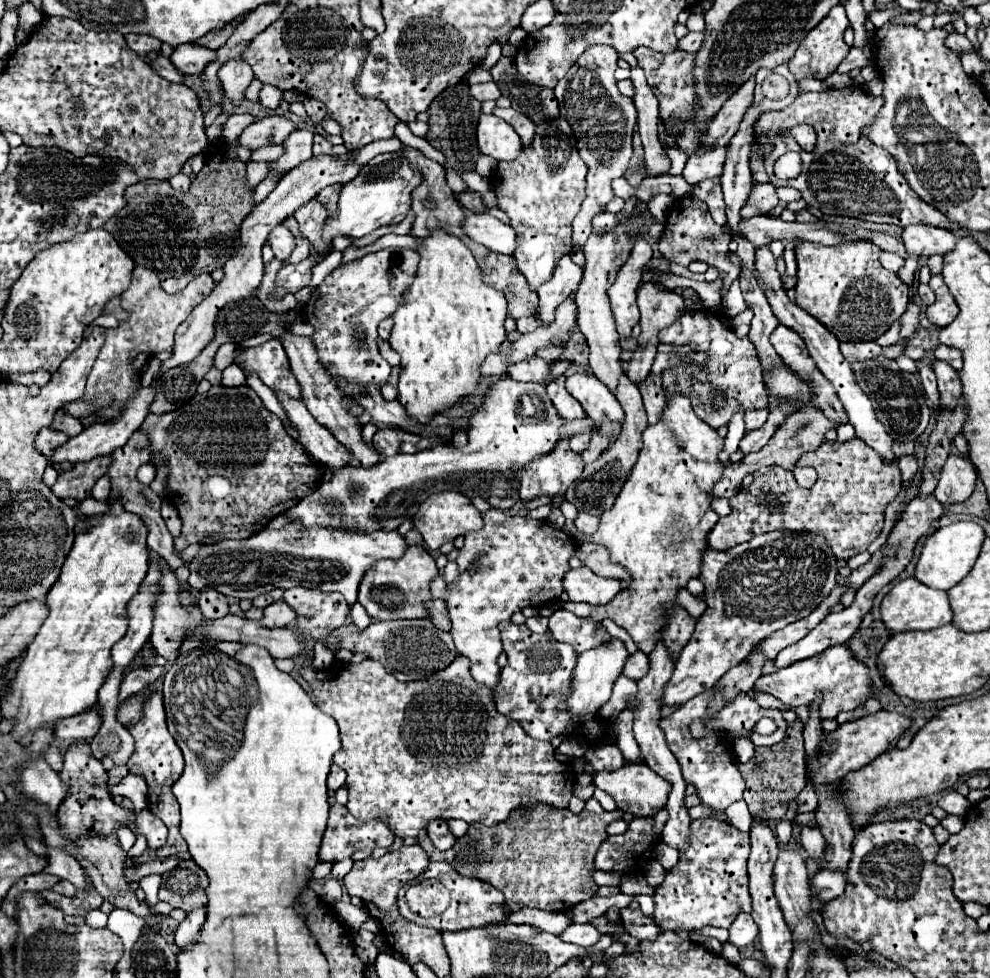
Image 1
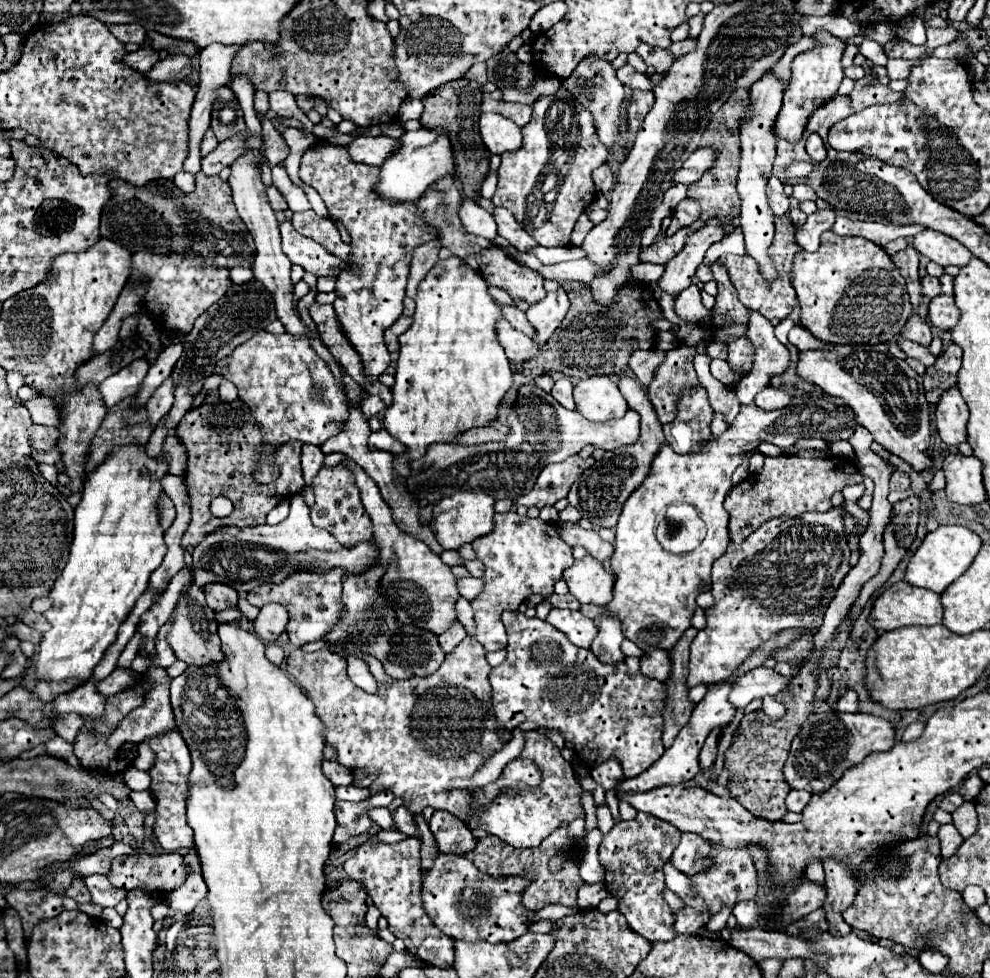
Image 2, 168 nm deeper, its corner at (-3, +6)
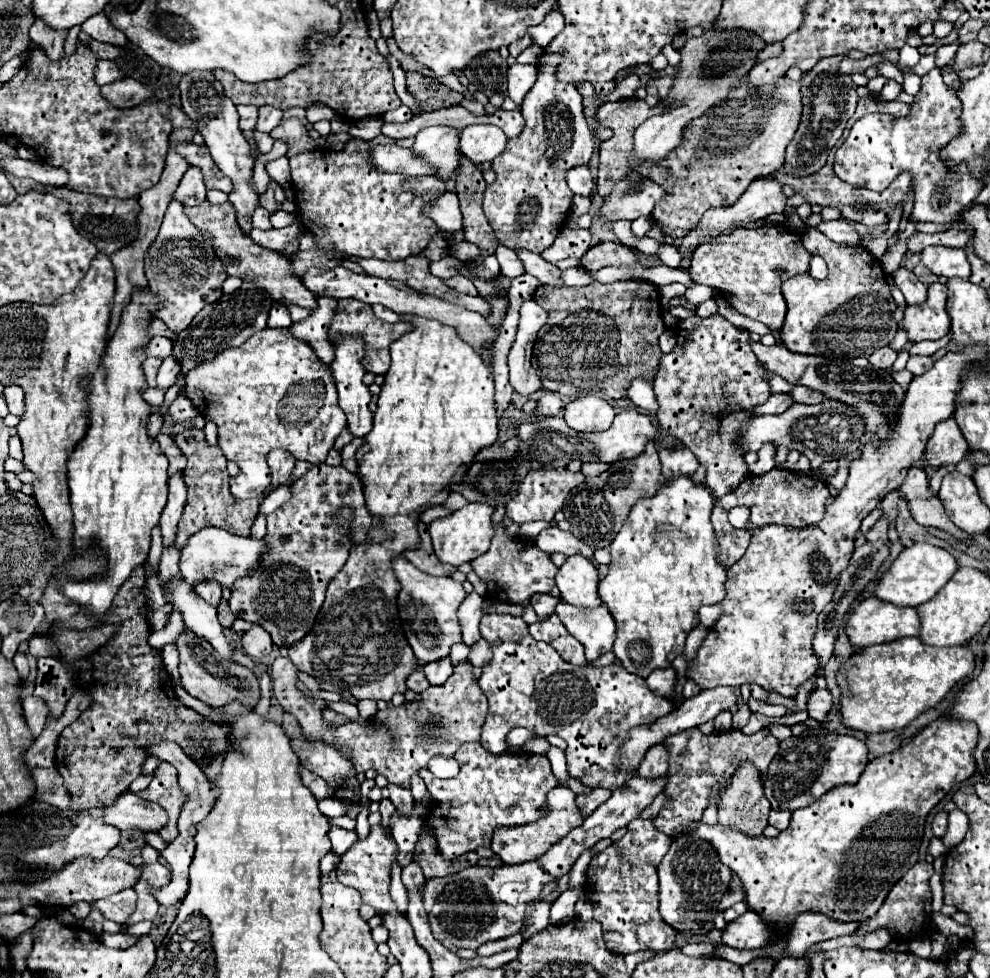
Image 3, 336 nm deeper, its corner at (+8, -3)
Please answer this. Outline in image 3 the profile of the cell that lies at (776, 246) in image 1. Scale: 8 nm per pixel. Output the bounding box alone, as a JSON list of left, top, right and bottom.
[690,226,810,330]

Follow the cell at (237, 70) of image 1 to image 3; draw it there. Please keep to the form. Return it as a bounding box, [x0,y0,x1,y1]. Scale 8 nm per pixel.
[266,156,290,186]

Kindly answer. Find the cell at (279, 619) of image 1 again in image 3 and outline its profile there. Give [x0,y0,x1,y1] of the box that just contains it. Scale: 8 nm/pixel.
[242,624,272,658]

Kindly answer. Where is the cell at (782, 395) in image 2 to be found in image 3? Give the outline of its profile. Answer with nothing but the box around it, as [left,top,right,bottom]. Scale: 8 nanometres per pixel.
[754,394,792,414]

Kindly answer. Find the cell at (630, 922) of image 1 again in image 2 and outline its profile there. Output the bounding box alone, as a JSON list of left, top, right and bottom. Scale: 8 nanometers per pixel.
[599,813,681,941]

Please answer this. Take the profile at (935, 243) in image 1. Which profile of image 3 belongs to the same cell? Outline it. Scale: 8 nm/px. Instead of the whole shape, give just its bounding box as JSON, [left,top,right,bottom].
[920,246,970,278]

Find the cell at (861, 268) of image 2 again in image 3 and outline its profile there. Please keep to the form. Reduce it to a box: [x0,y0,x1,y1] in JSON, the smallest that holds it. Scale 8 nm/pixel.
[780,228,898,358]

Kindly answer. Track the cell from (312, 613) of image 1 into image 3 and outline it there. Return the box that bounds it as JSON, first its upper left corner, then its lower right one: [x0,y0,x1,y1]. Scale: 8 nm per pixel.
[228,466,372,648]

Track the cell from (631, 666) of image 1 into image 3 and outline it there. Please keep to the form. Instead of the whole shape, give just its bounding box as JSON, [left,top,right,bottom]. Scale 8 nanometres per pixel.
[646,668,674,698]

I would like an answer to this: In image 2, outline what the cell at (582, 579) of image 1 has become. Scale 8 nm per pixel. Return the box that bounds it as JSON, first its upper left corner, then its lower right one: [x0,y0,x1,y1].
[563,555,615,607]

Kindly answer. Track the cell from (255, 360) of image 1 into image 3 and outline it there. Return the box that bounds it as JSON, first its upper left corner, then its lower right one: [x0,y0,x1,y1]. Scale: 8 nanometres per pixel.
[184,328,346,498]

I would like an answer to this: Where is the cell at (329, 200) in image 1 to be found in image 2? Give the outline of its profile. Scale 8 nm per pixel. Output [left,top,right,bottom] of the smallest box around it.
[299,143,437,379]

